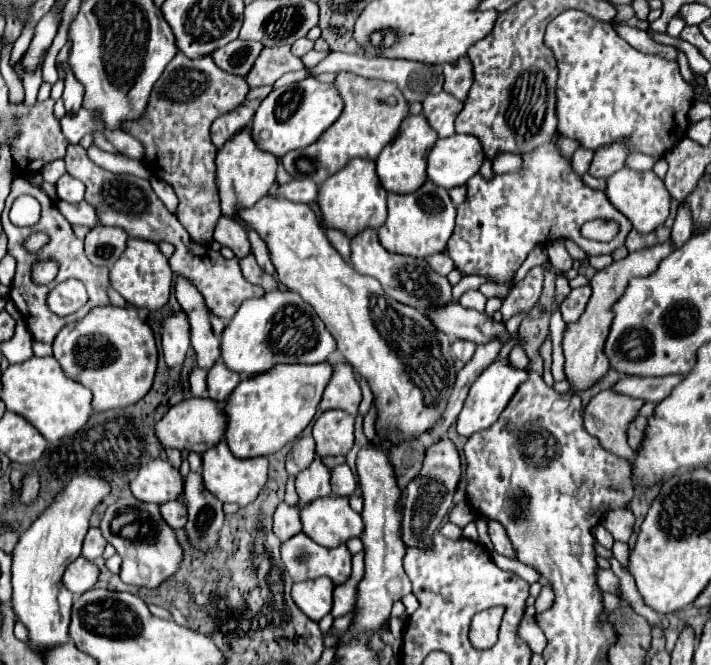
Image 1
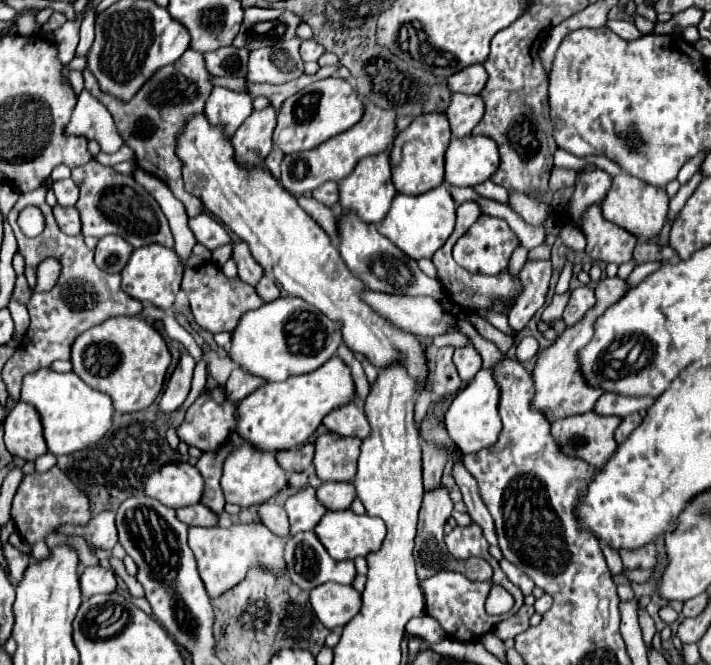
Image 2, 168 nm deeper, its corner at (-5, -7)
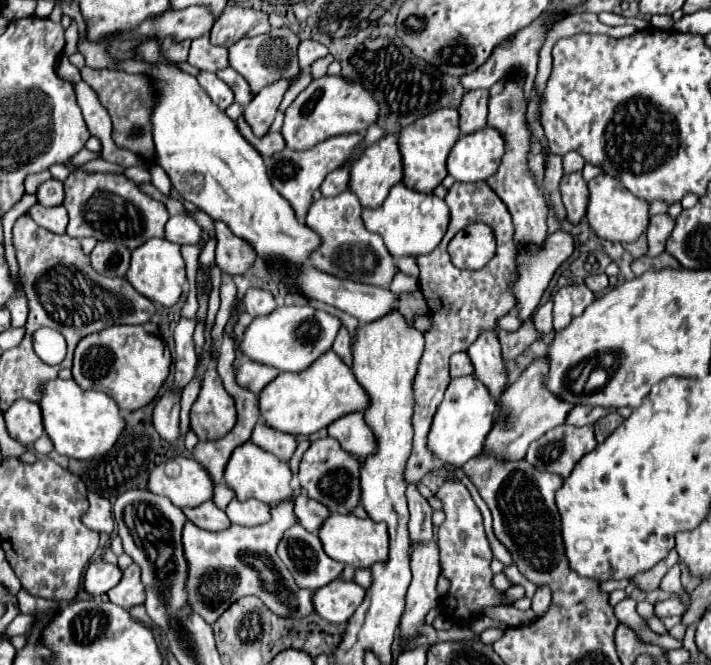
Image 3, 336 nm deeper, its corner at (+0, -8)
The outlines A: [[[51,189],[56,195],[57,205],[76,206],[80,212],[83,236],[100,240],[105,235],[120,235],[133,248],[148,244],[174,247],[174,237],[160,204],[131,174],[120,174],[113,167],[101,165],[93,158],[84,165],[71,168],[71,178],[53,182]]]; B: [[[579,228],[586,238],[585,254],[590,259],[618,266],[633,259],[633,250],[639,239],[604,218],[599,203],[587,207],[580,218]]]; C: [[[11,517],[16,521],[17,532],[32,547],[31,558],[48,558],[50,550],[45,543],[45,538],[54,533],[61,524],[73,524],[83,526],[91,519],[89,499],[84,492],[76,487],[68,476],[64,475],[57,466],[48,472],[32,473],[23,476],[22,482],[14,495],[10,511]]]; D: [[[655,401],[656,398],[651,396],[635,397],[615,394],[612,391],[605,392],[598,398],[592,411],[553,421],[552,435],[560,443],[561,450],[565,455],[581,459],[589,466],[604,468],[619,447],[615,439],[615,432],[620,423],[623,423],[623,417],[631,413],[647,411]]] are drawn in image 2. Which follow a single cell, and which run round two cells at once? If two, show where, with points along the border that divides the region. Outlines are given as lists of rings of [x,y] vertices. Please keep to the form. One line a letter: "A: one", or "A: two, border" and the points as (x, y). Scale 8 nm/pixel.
A: two, border (71, 177), (71, 180), (79, 190), (79, 197), (74, 203), (75, 205)
B: one
C: one
D: two, border (592, 410), (599, 414), (618, 414), (622, 418)

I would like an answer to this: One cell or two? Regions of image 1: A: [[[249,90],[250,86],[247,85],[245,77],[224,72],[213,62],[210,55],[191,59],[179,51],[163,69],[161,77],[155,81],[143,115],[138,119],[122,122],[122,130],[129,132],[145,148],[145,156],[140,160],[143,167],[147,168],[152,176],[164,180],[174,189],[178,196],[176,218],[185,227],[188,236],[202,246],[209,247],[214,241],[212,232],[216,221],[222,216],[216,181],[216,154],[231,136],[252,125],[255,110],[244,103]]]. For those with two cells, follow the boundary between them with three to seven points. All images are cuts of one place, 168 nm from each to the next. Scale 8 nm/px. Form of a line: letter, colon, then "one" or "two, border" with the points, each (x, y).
A: two, border (244, 103), (223, 112), (210, 124), (209, 137), (218, 148)

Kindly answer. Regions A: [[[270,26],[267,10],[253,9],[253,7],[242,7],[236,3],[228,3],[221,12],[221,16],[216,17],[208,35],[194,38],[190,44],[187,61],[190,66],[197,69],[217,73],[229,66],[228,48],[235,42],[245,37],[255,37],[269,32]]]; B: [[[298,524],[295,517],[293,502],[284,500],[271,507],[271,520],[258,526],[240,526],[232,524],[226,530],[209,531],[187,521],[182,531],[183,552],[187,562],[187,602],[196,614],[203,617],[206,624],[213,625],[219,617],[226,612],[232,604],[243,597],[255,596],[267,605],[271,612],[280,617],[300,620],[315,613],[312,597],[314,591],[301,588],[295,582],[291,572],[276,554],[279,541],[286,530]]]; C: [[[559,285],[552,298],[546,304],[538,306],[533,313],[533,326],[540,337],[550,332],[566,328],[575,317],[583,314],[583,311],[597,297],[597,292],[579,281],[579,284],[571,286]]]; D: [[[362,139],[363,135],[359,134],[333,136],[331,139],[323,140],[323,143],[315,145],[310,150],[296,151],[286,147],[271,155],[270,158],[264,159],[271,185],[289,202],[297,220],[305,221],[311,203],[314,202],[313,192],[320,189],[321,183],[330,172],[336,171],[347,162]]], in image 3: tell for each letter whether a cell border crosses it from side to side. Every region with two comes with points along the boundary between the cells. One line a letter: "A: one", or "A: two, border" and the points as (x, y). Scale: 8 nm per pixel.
A: two, border (209, 34), (209, 40), (212, 43), (222, 45), (227, 49)
B: one
C: two, border (551, 298), (551, 322), (554, 329)
D: one

